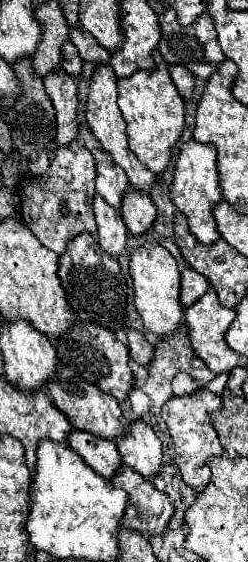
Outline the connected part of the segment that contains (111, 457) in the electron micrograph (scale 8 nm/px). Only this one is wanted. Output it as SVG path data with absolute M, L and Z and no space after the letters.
M75 429L73 437L69 437L69 447L77 451L85 459L85 463L95 469L95 473L109 481L123 467L123 459L115 441L101 441L89 433Z

